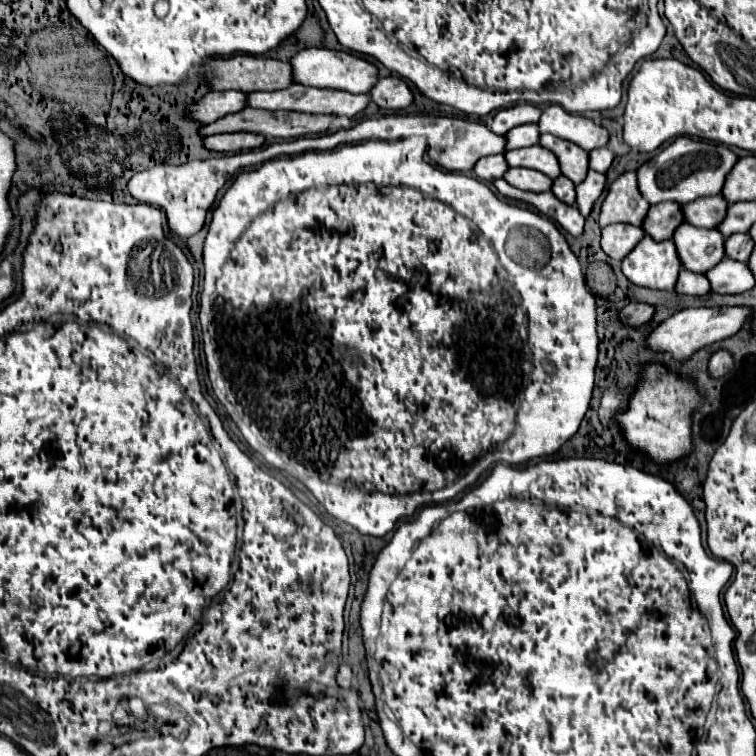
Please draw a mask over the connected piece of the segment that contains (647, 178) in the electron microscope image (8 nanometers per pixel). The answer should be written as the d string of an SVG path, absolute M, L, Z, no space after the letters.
M676 138L670 146L660 150L660 154L638 168L638 190L650 204L686 204L702 196L716 196L720 194L720 186L736 160L736 154L732 154L728 146L720 146L716 142L696 142L694 138Z

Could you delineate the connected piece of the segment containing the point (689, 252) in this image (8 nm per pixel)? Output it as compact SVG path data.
M680 224L672 236L676 252L686 270L706 274L724 258L724 236L716 230L700 230L696 226Z

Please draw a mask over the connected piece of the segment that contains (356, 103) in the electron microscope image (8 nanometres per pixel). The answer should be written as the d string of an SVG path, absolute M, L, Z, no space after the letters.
M288 86L274 92L252 92L246 98L246 106L260 110L292 110L304 114L330 114L330 116L354 116L366 108L370 102L368 94L344 94L342 90L312 90L308 86Z

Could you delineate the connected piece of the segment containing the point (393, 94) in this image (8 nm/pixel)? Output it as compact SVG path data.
M380 78L376 86L370 90L372 102L380 108L388 110L400 110L412 104L412 92L400 78Z

